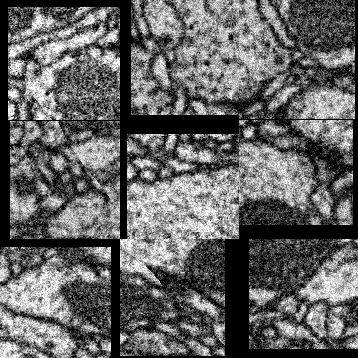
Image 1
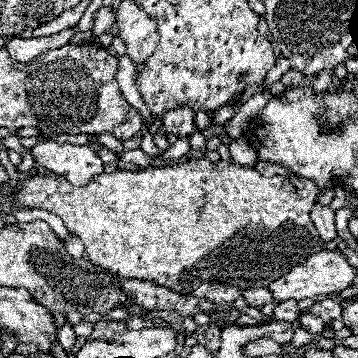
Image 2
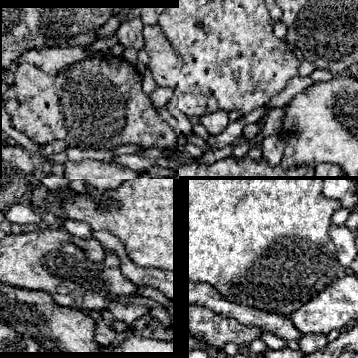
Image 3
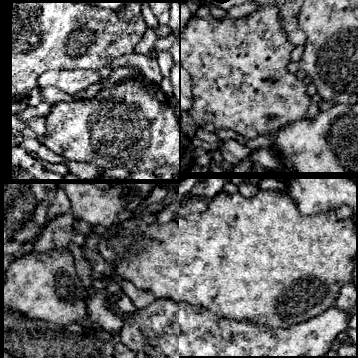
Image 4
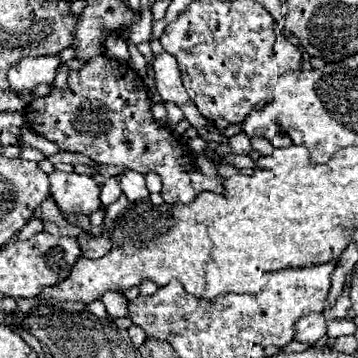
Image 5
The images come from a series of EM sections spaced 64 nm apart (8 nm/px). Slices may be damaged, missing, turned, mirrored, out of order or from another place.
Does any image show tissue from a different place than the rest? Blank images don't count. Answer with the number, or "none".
none

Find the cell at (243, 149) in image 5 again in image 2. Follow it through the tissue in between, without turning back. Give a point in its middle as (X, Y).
(184, 123)

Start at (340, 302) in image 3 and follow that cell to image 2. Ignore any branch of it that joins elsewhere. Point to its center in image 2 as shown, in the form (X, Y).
(325, 273)

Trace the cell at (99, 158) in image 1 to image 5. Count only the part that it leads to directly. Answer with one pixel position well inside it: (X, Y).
(76, 193)

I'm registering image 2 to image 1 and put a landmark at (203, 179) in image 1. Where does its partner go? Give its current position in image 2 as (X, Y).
(169, 175)

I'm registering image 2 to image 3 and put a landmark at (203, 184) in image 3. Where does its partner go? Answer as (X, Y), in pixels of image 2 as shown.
(155, 184)

